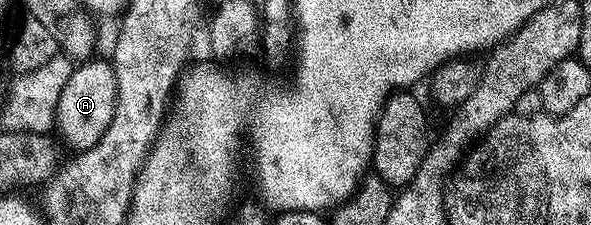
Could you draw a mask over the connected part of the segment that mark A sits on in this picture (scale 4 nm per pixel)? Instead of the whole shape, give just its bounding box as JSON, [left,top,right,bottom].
[56,59,117,150]

